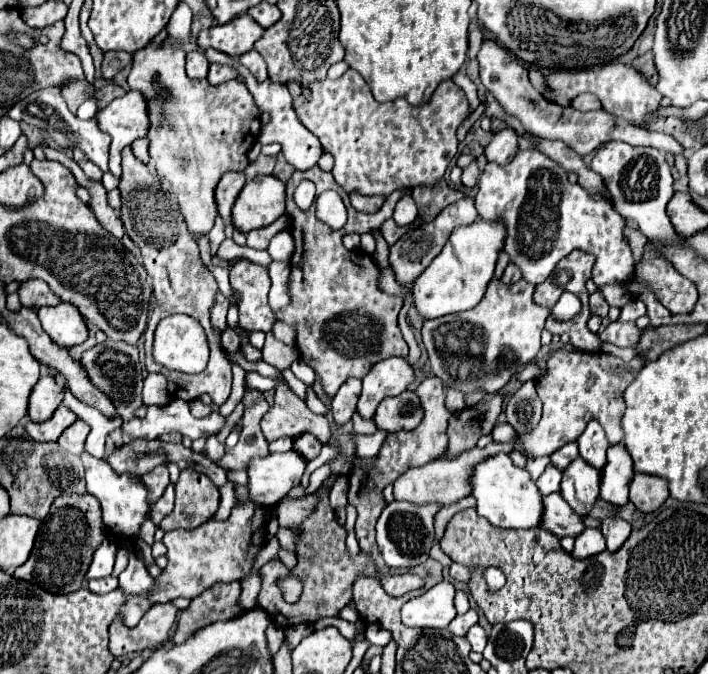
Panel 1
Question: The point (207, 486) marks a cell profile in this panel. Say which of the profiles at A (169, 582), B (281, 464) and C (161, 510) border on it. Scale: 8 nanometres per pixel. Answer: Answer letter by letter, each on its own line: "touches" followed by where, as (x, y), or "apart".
A: touches (191, 528)
B: apart
C: touches (173, 505)

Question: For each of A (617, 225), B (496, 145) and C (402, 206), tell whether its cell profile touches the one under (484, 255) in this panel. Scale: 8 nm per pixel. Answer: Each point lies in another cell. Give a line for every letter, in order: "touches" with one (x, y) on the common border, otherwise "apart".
A: touches (493, 222)
B: apart
C: apart

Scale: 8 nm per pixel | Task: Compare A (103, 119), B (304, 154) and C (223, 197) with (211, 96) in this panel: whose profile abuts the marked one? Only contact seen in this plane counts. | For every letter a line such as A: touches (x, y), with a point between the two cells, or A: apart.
A: touches (146, 108)
B: touches (252, 96)
C: touches (216, 187)

